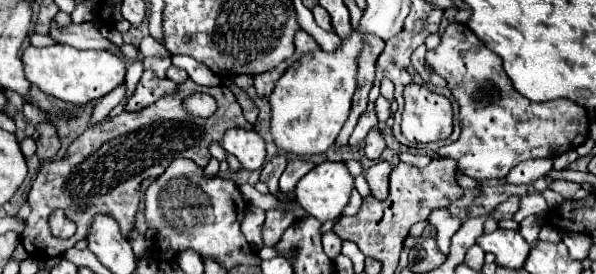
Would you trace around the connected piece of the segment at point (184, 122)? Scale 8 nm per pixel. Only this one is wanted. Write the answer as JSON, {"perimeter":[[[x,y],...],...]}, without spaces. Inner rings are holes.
{"perimeter":[[[192,78],[176,86],[176,92],[164,94],[158,102],[146,106],[140,112],[122,112],[114,118],[104,118],[100,124],[88,128],[80,134],[68,148],[62,160],[44,162],[28,194],[28,204],[32,206],[26,218],[26,228],[20,236],[22,246],[28,254],[42,254],[44,258],[62,256],[68,248],[86,236],[86,228],[96,212],[104,212],[116,218],[126,236],[134,224],[134,214],[140,200],[140,186],[144,180],[158,178],[174,158],[192,158],[198,166],[206,166],[210,160],[208,144],[220,142],[224,132],[230,128],[252,128],[246,122],[238,98],[228,86],[198,86]],[[192,92],[212,94],[218,102],[218,110],[210,118],[190,116],[182,108],[182,100]],[[62,208],[70,220],[76,222],[78,230],[72,238],[54,238],[48,228],[48,216],[52,210]]]}

